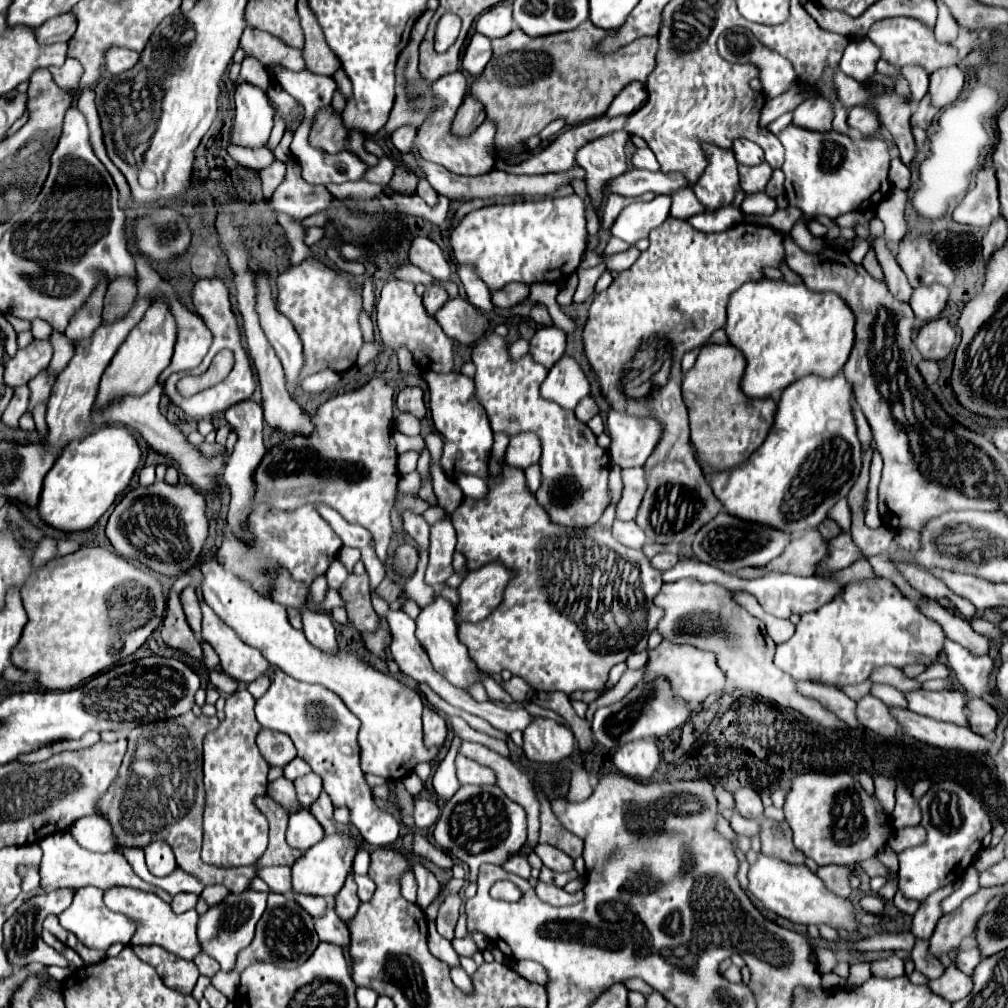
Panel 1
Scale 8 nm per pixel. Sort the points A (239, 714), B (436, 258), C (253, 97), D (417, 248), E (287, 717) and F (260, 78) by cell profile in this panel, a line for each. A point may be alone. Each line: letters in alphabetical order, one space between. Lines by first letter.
A
B D
C
E
F

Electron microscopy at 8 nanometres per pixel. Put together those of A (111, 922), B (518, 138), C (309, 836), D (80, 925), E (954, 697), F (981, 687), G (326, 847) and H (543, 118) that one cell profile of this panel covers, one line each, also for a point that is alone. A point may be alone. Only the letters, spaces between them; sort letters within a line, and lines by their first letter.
A D
B H
C
E
F
G

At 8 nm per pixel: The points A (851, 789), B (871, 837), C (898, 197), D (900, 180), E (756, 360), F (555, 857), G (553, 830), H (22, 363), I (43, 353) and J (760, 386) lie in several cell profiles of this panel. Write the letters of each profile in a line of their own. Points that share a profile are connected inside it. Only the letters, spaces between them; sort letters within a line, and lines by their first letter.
A B
C
D
E J
F
G
H I

